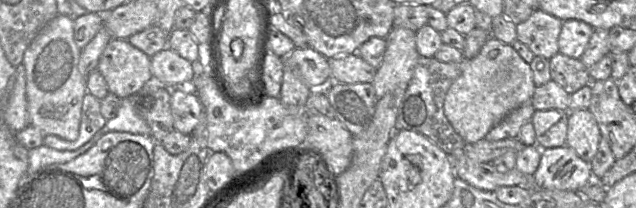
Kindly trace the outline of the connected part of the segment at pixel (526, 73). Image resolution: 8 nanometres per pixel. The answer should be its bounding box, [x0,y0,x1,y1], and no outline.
[444,36,535,144]

